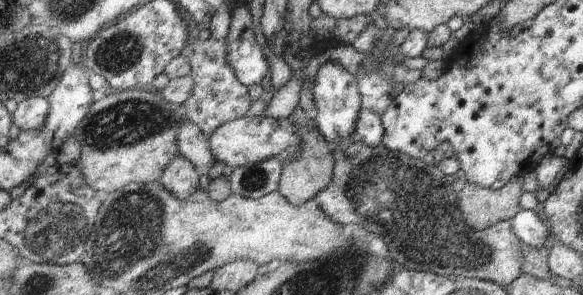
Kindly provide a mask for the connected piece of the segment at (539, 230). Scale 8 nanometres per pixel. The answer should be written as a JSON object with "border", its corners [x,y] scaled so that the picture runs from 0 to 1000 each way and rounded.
{"border":[[[904,708],[885,719],[873,753],[877,786],[899,834],[930,837],[937,800],[943,793],[940,763],[926,749],[914,715]]]}

